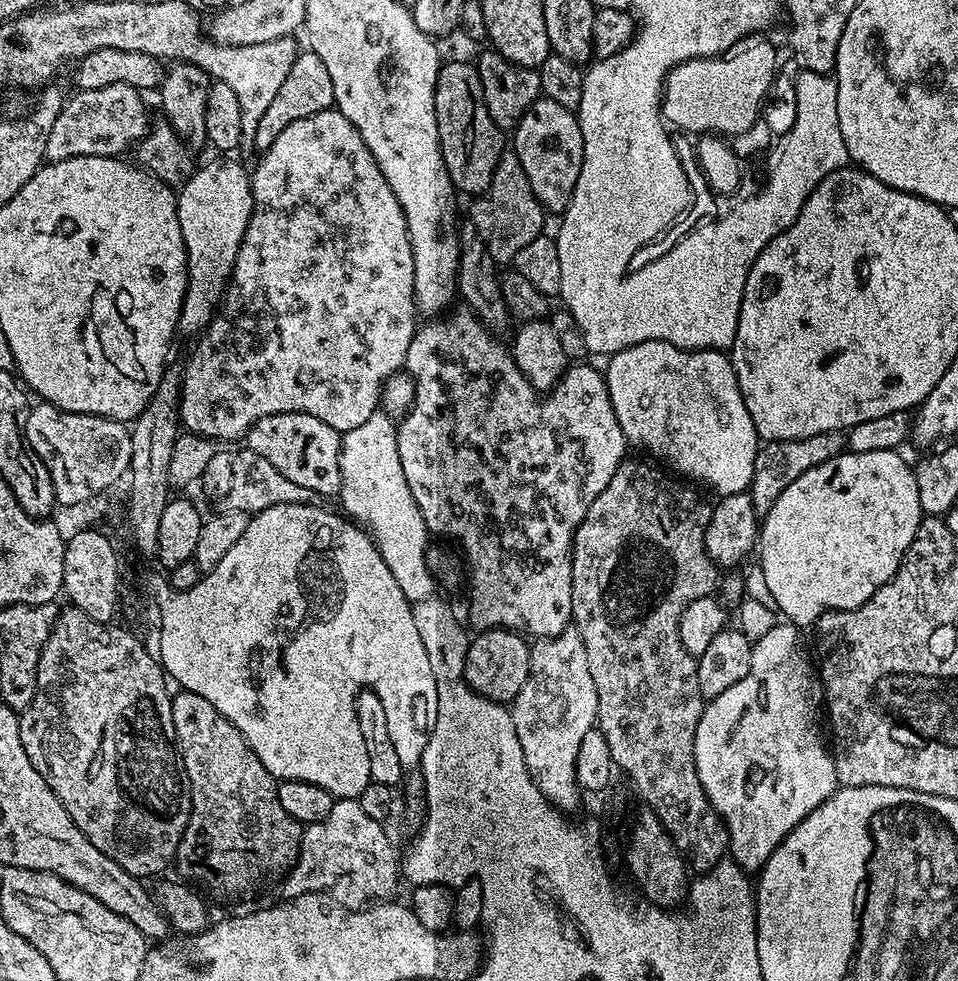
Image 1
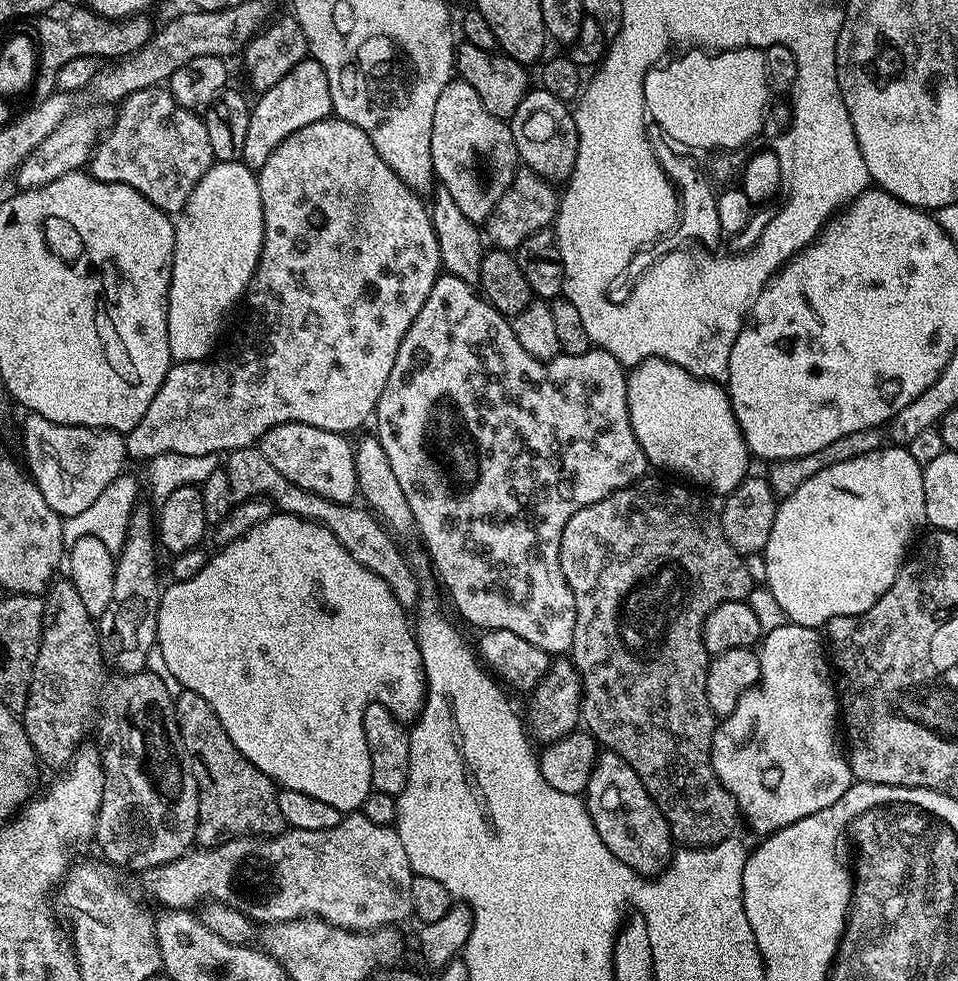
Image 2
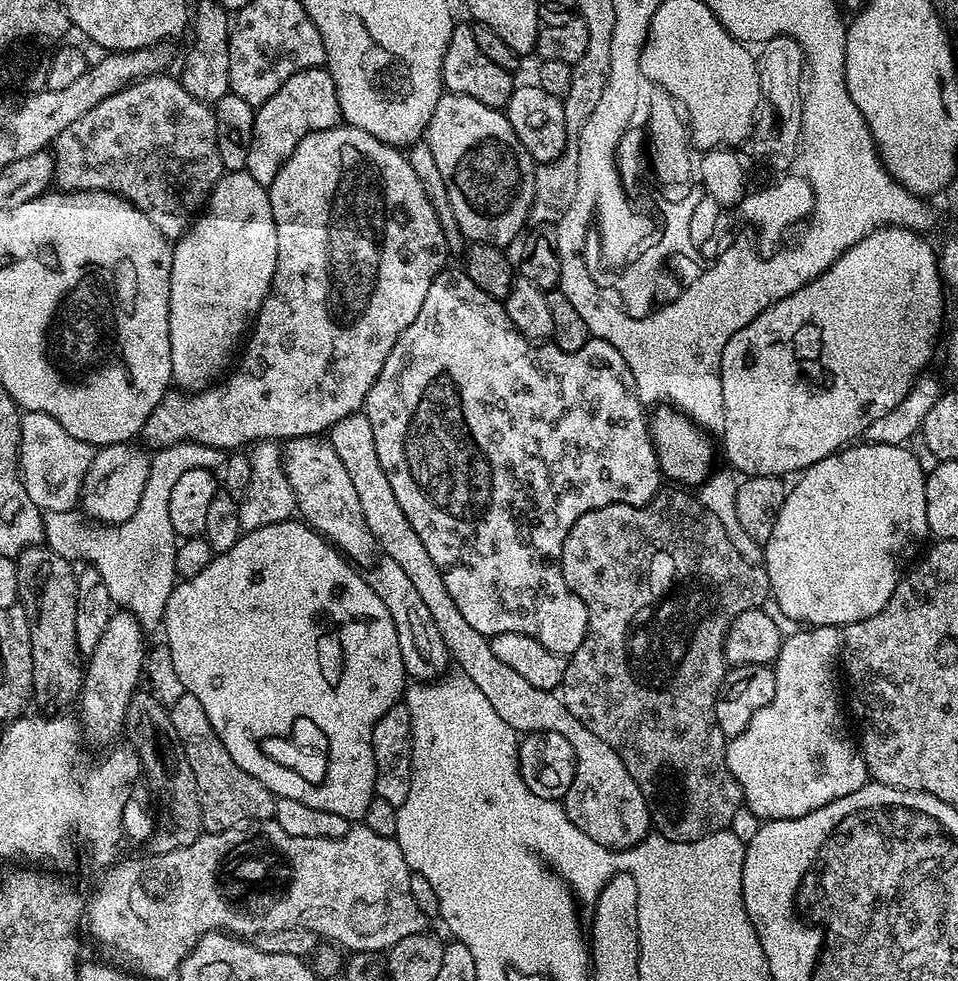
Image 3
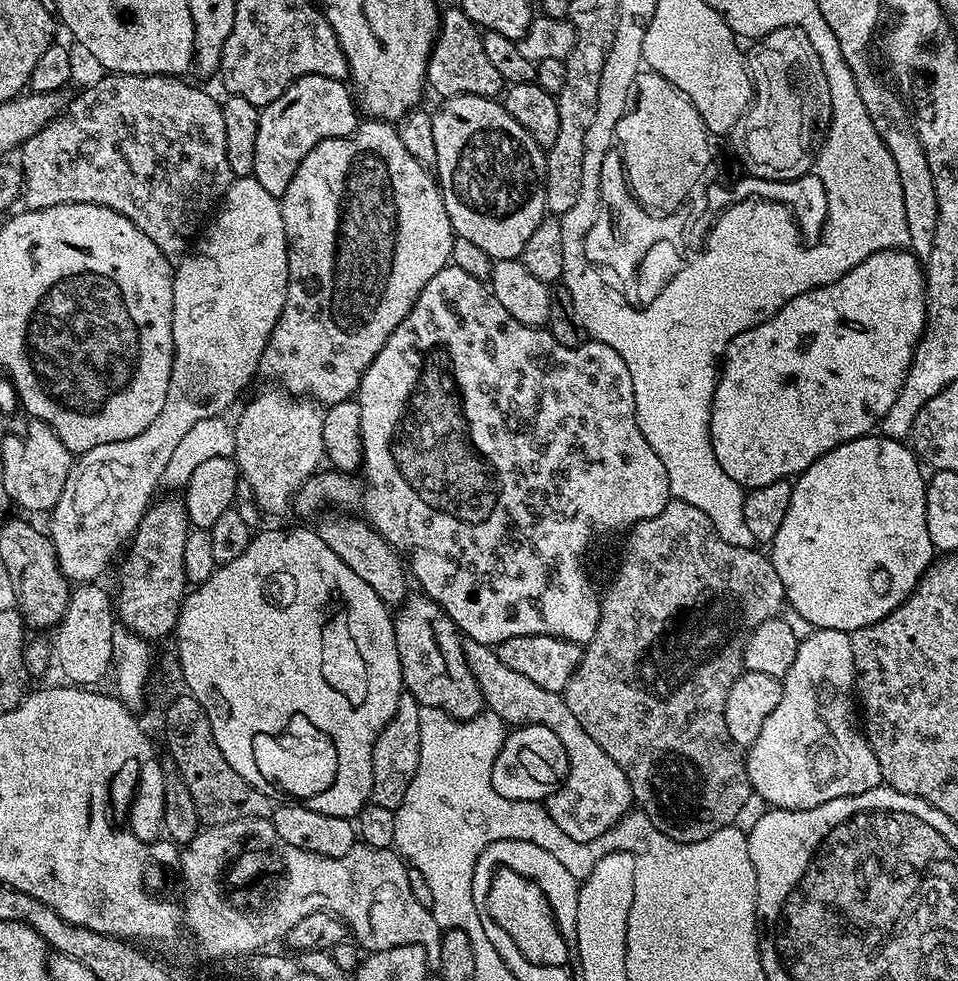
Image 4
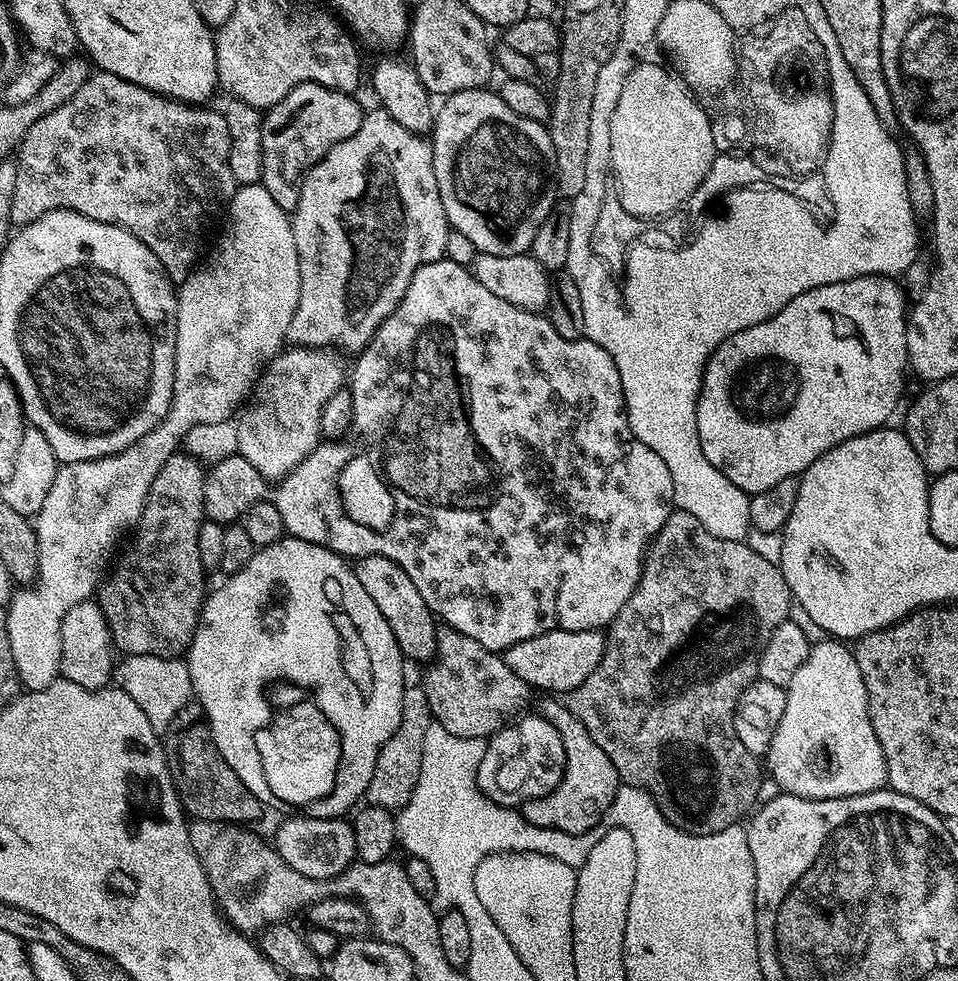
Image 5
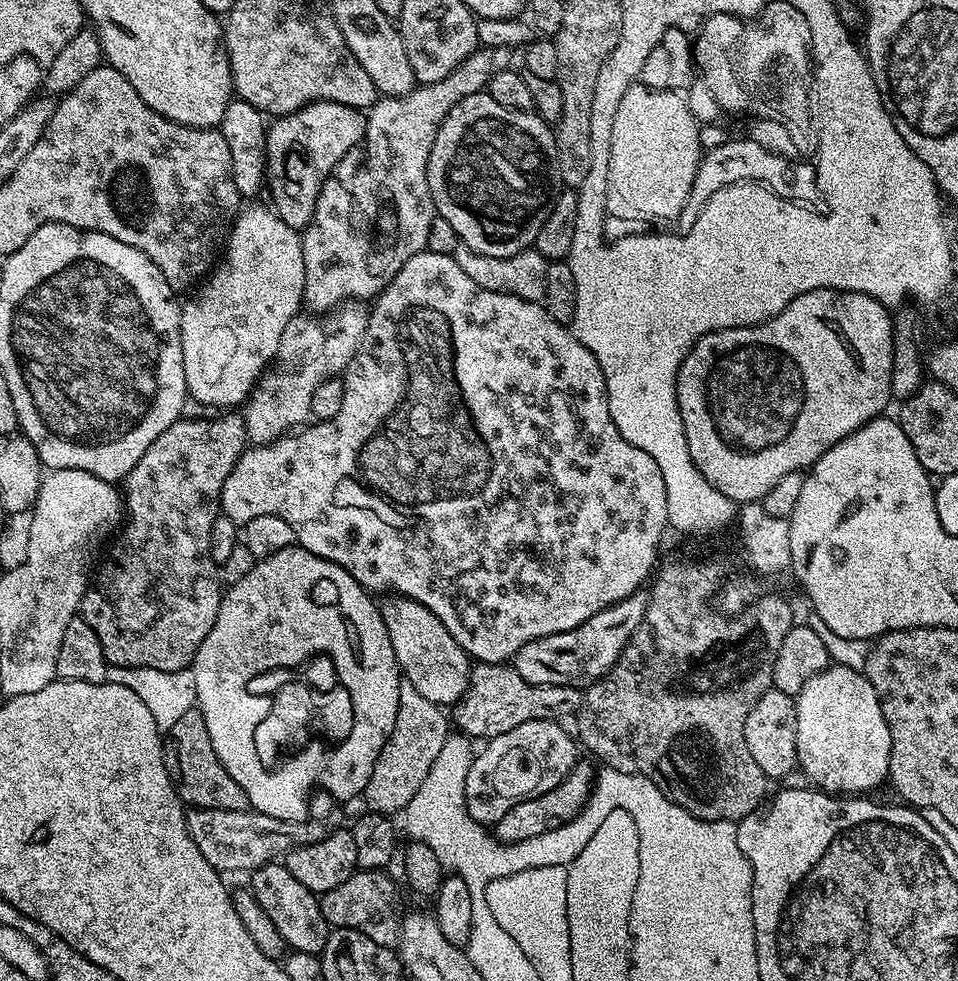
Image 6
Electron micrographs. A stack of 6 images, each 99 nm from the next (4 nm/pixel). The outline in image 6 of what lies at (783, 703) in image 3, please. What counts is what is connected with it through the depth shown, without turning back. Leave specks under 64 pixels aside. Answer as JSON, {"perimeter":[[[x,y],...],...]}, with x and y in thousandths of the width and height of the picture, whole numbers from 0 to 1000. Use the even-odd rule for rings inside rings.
{"perimeter":[[[870,676],[859,681],[830,709],[831,716],[831,777],[853,804],[865,809],[906,809],[909,803],[927,795],[929,777],[929,740],[921,728],[916,707],[902,690],[901,684]]]}

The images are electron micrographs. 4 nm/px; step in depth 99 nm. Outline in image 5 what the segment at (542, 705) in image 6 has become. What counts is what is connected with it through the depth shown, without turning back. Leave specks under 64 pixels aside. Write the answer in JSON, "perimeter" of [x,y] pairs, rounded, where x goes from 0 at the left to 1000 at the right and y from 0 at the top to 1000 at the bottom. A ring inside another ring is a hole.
{"perimeter":[[[467,638],[456,639],[455,667],[446,681],[447,686],[443,689],[441,700],[451,725],[451,733],[478,752],[513,752],[550,723],[547,721],[550,720],[553,708],[551,697],[545,695],[545,691],[541,691],[532,679],[528,679],[525,668],[495,654],[495,650],[486,650],[486,646],[478,642]]]}

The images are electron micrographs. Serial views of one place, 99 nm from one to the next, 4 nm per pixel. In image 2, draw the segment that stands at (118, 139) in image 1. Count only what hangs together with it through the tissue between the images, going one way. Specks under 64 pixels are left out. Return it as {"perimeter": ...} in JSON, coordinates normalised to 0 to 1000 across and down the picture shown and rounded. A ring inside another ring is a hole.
{"perimeter":[[[103,104],[95,107],[92,110],[85,109],[67,120],[64,126],[21,166],[15,176],[18,193],[43,192],[65,181],[65,177],[85,174],[95,164],[96,154],[103,147],[106,136],[113,134],[120,122],[118,107]]]}

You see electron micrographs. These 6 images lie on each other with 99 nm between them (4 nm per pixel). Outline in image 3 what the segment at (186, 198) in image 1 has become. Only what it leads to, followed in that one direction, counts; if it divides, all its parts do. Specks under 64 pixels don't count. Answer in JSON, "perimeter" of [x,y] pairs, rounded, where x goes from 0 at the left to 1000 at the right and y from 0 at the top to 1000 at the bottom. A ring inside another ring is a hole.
{"perimeter":[[[257,173],[234,175],[230,185],[221,191],[215,211],[200,225],[196,235],[183,246],[180,255],[175,331],[180,391],[185,397],[196,402],[211,400],[235,382],[239,374],[237,371],[242,367],[242,358],[252,354],[257,339],[264,333],[273,308],[284,295],[289,267],[290,239],[279,191],[265,186]]]}

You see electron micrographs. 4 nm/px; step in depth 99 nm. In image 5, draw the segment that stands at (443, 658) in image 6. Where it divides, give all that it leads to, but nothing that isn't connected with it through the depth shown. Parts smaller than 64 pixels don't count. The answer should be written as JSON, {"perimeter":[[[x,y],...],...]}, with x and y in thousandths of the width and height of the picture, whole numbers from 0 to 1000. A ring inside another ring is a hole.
{"perimeter":[[[377,567],[371,572],[370,582],[374,593],[378,593],[382,606],[386,606],[386,610],[390,613],[390,618],[395,618],[399,630],[403,630],[403,638],[407,638],[419,667],[427,674],[450,674],[455,667],[457,632],[445,618],[441,606],[436,606],[432,593],[428,593],[424,581],[407,573],[407,569]]]}

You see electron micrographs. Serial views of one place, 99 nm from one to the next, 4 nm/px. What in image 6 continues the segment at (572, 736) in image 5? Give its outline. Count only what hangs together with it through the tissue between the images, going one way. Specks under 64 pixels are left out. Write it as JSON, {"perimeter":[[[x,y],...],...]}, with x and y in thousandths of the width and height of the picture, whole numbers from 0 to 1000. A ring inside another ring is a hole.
{"perimeter":[[[603,777],[591,789],[591,793],[578,805],[570,809],[562,809],[557,813],[549,813],[549,818],[541,818],[516,841],[516,851],[519,856],[527,861],[537,862],[545,856],[563,857],[563,852],[579,849],[581,844],[594,840],[604,828],[615,823],[614,814],[618,811],[618,798],[624,795],[624,787],[621,787],[616,780]]]}

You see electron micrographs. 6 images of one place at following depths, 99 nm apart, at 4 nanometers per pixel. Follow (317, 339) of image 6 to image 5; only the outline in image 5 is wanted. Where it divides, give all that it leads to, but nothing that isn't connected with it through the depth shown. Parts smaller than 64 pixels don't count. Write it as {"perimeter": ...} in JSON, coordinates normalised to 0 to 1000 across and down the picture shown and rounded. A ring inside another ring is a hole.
{"perimeter":[[[301,353],[290,360],[283,369],[276,374],[276,379],[268,387],[261,407],[254,413],[246,433],[248,434],[248,464],[257,467],[269,483],[273,483],[277,490],[291,491],[315,467],[319,467],[335,452],[334,427],[336,414],[340,414],[340,406],[349,402],[349,398],[360,394],[361,371],[360,364],[354,358],[344,355],[315,355]]]}

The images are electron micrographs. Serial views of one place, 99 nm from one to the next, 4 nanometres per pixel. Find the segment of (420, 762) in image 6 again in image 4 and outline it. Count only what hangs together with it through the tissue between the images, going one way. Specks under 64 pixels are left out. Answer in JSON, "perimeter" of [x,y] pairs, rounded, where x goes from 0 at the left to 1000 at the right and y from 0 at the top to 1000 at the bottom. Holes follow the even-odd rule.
{"perimeter":[[[421,704],[415,712],[415,720],[403,736],[403,740],[392,749],[388,766],[388,809],[387,819],[412,825],[420,822],[420,813],[424,813],[424,805],[436,785],[438,772],[438,723],[439,718]]]}

